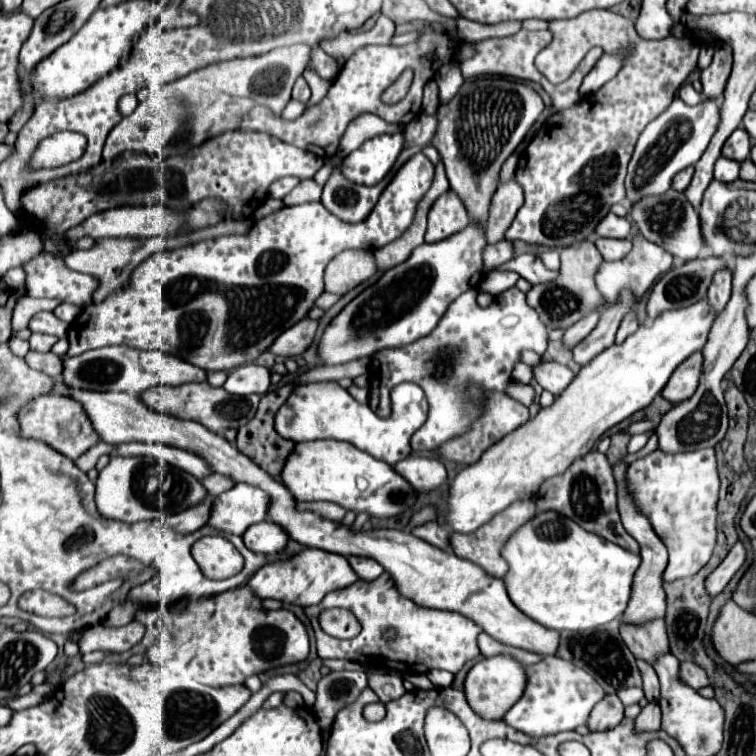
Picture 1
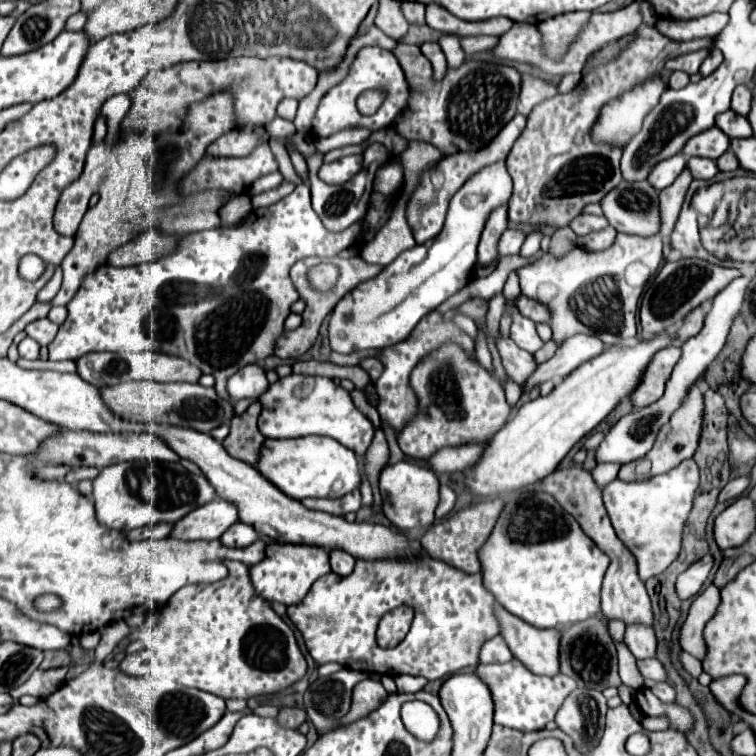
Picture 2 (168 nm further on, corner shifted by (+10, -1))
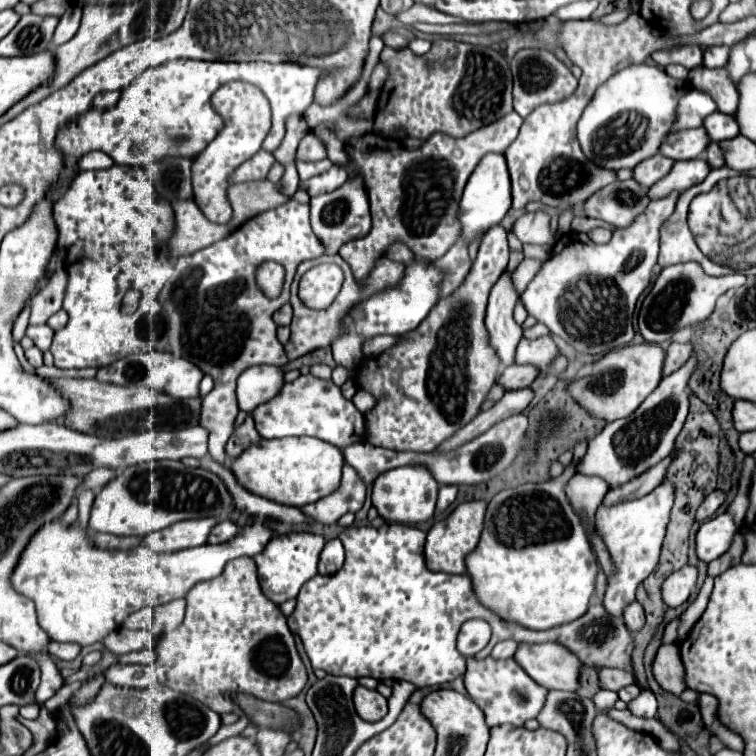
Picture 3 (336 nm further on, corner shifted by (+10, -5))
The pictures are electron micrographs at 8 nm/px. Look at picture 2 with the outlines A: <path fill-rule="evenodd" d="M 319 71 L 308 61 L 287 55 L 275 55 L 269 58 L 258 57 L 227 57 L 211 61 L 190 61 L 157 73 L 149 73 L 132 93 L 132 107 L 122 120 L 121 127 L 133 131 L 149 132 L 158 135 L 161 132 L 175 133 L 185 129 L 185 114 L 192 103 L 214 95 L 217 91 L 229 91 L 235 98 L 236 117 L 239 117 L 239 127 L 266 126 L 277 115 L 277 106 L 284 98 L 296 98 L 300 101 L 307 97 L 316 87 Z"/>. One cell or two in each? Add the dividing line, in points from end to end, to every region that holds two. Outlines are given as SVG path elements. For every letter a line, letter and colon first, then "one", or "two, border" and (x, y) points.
A: one

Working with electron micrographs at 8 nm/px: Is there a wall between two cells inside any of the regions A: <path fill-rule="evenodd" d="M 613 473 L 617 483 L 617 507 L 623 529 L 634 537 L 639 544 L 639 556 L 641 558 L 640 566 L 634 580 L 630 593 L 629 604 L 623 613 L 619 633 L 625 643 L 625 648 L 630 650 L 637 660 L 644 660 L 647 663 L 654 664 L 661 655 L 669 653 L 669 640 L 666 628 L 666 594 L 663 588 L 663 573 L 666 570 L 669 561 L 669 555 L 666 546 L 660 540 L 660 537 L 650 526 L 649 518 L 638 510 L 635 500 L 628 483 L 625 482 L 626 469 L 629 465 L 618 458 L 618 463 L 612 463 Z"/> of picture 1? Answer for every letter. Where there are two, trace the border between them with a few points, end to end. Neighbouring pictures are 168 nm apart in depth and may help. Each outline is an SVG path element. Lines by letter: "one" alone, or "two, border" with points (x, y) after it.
A: two, border (663, 619), (651, 619), (646, 623), (622, 623)

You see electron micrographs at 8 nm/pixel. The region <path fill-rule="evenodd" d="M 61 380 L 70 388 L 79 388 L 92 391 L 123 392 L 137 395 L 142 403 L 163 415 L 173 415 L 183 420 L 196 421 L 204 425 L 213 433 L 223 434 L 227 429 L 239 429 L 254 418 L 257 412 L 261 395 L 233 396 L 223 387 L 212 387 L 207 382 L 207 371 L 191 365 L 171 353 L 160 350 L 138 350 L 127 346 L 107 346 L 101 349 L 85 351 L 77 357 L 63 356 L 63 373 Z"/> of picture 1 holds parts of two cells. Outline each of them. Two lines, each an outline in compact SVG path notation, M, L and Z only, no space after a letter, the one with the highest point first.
M107 346L85 351L77 357L63 356L63 373L60 379L70 388L99 392L123 392L139 396L142 391L155 385L177 386L186 383L207 382L207 371L160 350Z
M208 382L186 383L177 386L155 385L139 394L142 403L163 415L196 421L213 433L223 434L227 429L239 429L254 418L261 395L233 396L223 387L212 387Z

